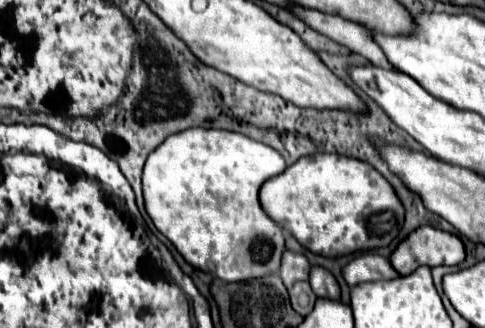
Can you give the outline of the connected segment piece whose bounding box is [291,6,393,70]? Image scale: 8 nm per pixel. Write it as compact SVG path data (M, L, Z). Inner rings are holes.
M295 6L291 12L295 16L299 16L313 30L329 36L331 40L335 40L343 46L347 46L351 52L365 56L373 66L393 70L389 60L383 56L381 46L373 40L373 36L363 26L359 26L351 20L345 20L341 16L323 14L319 10L309 10L309 8L303 8L303 6Z

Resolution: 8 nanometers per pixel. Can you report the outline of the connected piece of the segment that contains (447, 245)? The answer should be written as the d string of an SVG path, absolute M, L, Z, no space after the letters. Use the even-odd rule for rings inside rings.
M421 226L413 230L391 254L393 268L407 276L419 266L457 266L465 260L465 246L459 236L433 228Z

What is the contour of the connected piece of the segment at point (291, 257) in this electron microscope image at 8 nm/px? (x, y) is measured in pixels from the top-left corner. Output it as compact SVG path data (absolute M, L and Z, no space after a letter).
M289 250L283 254L281 278L287 288L291 288L299 280L309 280L309 270L311 270L311 264L303 254L289 252Z

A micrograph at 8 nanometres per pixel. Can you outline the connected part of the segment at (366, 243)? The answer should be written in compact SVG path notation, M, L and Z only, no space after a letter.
M313 154L299 158L285 172L261 186L259 200L265 214L281 228L287 228L303 248L329 258L389 246L401 232L405 220L405 208L393 186L375 168L371 168L371 164L335 154Z

